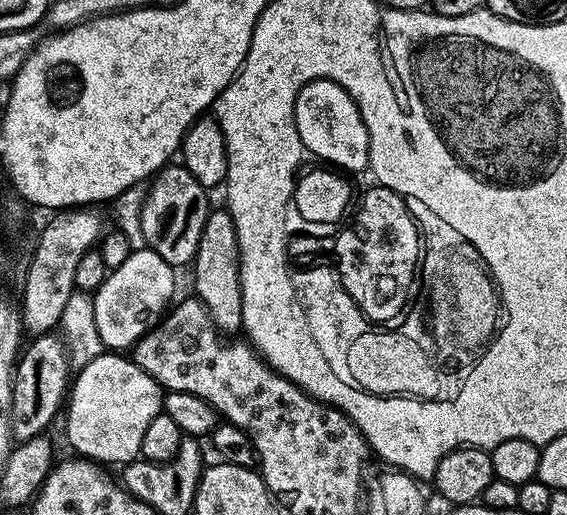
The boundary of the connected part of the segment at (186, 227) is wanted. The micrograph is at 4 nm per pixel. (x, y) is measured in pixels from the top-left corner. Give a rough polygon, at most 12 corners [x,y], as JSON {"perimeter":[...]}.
{"perimeter":[[183,164],[151,178],[141,209],[147,248],[191,266],[209,190]]}

